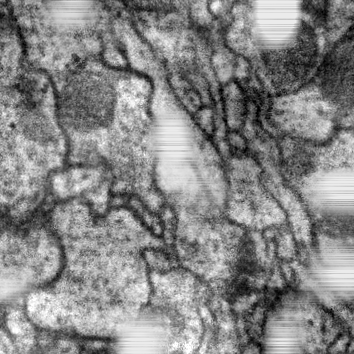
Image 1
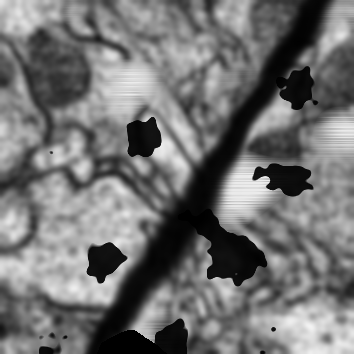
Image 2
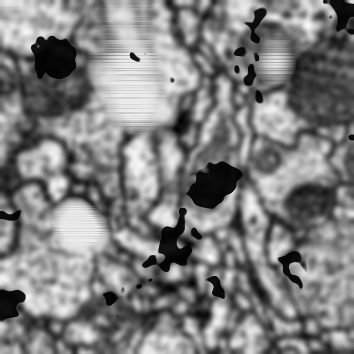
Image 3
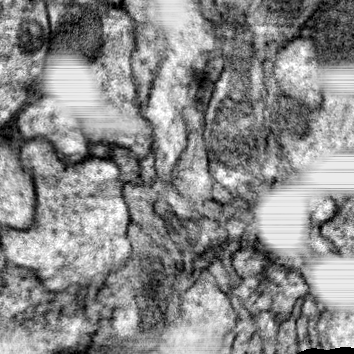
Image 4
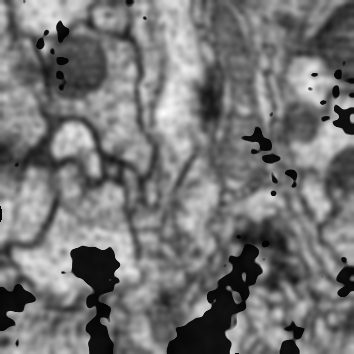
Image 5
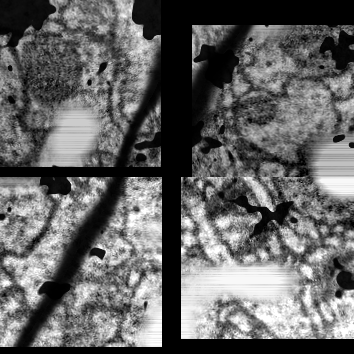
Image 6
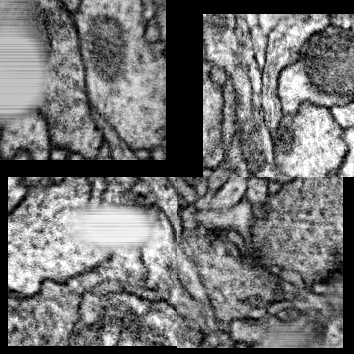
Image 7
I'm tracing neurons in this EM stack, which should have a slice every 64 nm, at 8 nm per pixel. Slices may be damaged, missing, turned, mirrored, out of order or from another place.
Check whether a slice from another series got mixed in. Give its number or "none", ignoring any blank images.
none

